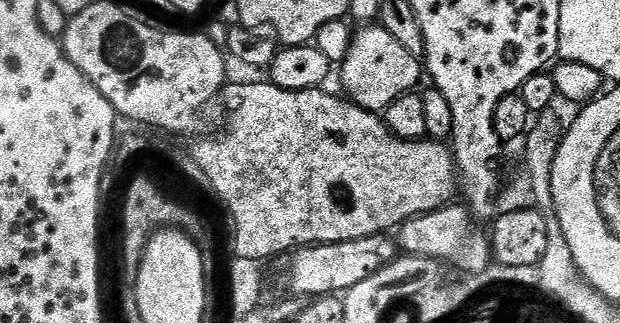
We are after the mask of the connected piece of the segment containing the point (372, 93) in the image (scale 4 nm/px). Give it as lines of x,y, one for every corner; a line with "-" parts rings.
379,24
365,25
353,33
350,52
346,60
339,63
338,74
339,70
343,93
362,109
373,112
383,112
398,96
413,93
420,82
420,74
422,78
421,59
410,56
410,52

